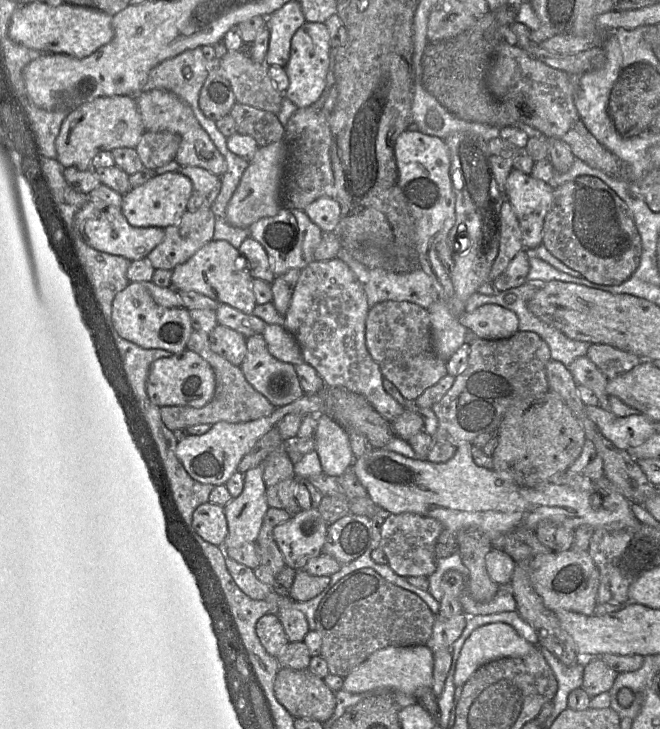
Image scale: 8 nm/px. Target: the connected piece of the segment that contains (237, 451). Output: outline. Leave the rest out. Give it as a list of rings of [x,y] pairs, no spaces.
[[[304,394],[290,404],[276,407],[270,415],[256,420],[241,423],[217,422],[204,434],[190,434],[178,441],[177,456],[193,479],[214,486],[225,485],[231,476],[238,471],[242,458],[250,452],[256,442],[289,413],[301,415],[322,413],[322,400],[319,394]]]

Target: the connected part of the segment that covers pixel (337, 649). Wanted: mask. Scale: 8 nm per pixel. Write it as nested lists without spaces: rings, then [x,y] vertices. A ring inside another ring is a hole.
[[[371,568],[357,569],[339,579],[317,606],[315,623],[321,636],[321,656],[327,662],[330,674],[345,678],[379,649],[425,645],[431,636],[435,617],[416,594],[388,582]]]

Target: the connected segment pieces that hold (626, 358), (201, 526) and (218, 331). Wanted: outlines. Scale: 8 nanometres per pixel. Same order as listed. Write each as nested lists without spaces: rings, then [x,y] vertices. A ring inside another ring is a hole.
[[[590,344],[586,356],[608,380],[631,370],[641,362],[641,359],[635,354],[608,344]]]
[[[210,501],[201,504],[194,511],[192,526],[204,540],[223,546],[228,534],[224,506]]]
[[[221,324],[209,333],[212,350],[239,367],[246,356],[246,339],[241,333]]]

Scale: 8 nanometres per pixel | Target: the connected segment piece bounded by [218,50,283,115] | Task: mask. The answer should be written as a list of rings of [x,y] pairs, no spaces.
[[[234,50],[219,59],[218,66],[230,81],[236,102],[278,115],[283,93],[270,78],[266,62],[254,62],[249,55]]]

